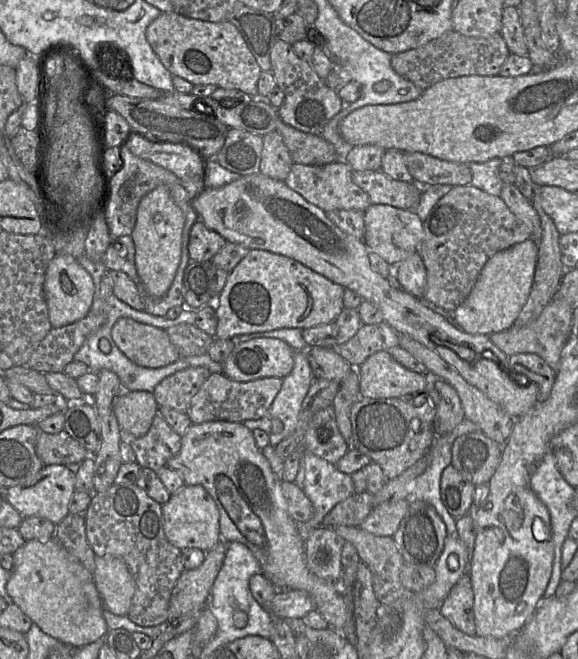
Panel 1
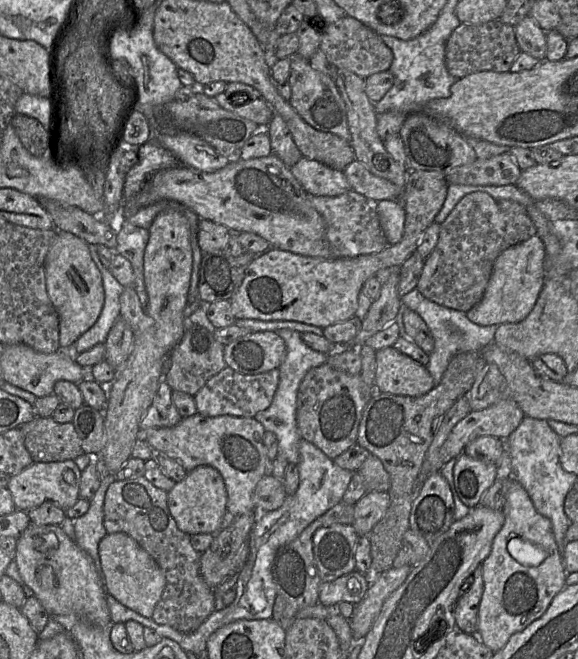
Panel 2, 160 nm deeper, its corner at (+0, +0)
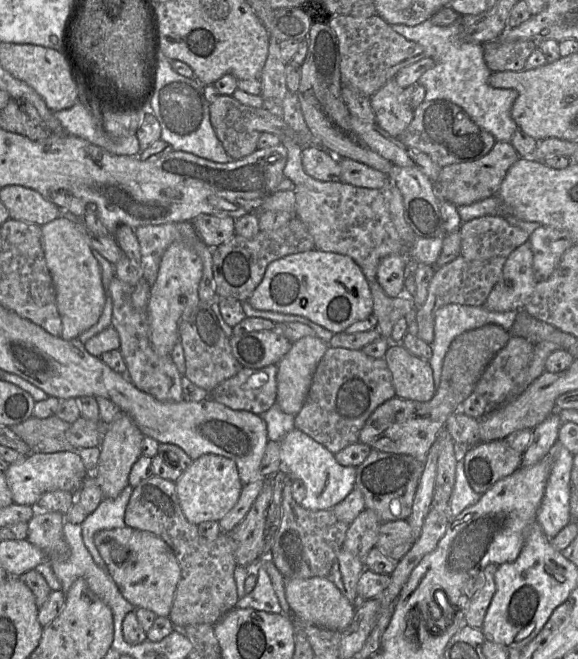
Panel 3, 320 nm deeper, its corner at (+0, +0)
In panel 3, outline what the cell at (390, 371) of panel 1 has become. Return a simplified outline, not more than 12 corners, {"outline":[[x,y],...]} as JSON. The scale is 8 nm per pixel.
{"outline":[[401,343],[384,359],[397,397],[419,402],[435,394],[428,360]]}

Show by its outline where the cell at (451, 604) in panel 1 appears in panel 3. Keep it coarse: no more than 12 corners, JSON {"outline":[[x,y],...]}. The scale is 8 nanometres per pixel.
{"outline":[[498,565],[466,584],[464,625],[482,628],[496,590]]}

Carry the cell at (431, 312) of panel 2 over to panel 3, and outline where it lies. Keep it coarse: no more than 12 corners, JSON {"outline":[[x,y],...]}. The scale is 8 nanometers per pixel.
{"outline":[[447,304],[434,317],[430,343],[435,389],[451,342],[467,330],[510,330],[519,310]]}

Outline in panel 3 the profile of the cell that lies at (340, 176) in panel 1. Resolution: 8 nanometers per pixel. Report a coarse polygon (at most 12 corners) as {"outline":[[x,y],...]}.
{"outline":[[319,146],[304,147],[306,174],[340,182],[336,156]]}

